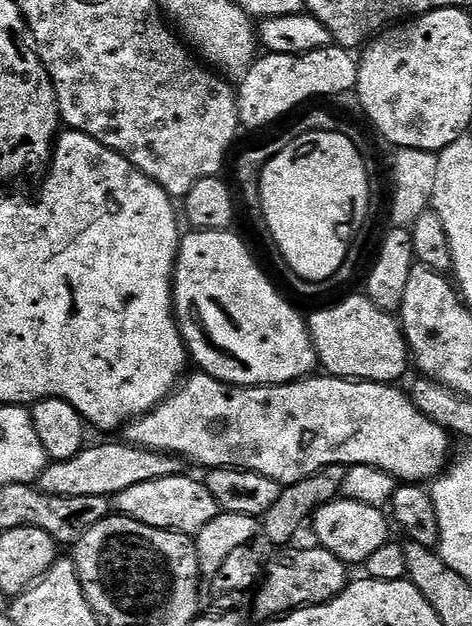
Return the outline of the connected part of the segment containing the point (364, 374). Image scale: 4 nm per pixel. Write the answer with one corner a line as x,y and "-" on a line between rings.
359,294
359,296
350,296
347,300
339,302
335,308
322,308
319,312
314,312
311,316
308,316
308,327
310,329
310,339
314,342
314,348
318,352
318,363
323,369
331,376
337,376
340,380
352,380
355,382
365,382
368,384
388,384
393,385
398,382
398,379
406,372
406,367
411,367
412,357
410,349
406,346
406,336
402,332
402,325
391,313
386,312
382,308
377,308
371,302
370,297
365,294

